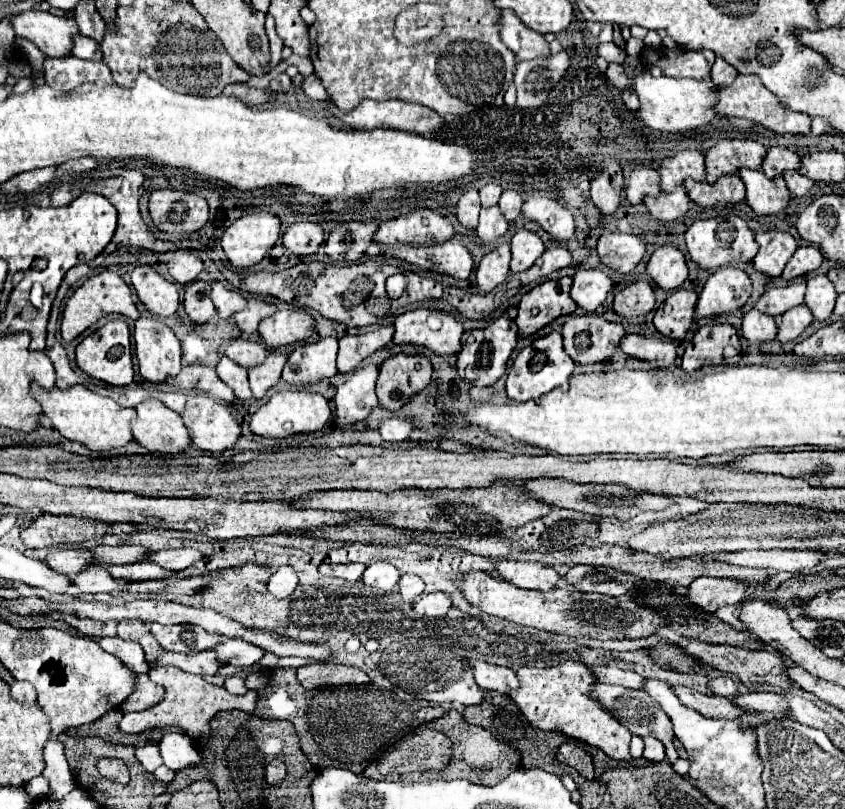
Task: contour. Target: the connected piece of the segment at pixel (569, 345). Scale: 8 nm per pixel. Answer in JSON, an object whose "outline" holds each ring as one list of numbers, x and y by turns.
{"outline":[[589,314,569,316,561,334,565,340,565,352,573,362,587,366,609,360,625,336,625,328,615,322,607,322,597,314]]}

